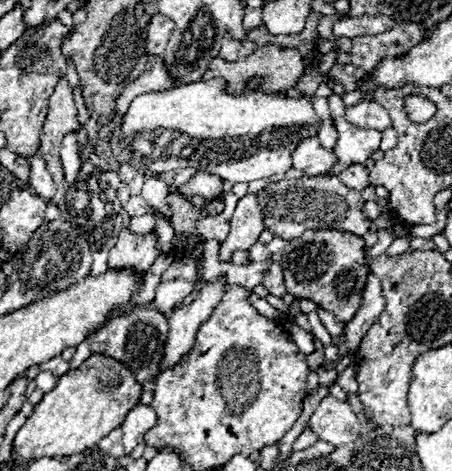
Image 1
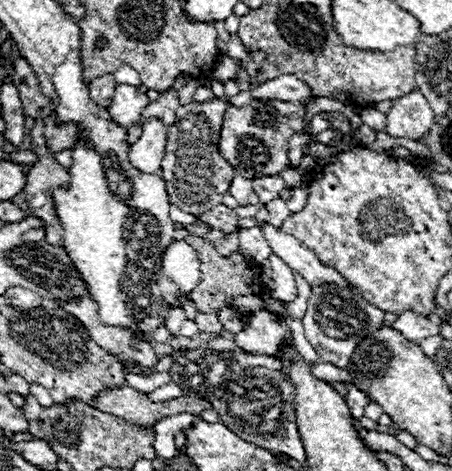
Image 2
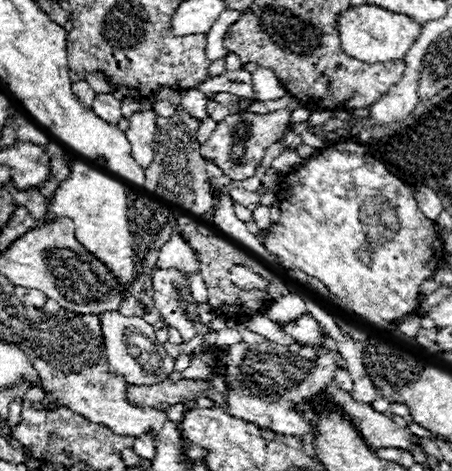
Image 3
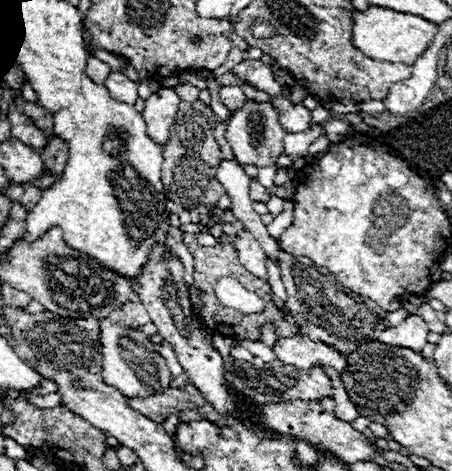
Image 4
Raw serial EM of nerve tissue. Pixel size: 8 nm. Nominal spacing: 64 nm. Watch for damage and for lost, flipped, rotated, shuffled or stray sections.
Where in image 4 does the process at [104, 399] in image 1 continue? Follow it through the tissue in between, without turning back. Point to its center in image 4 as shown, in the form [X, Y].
[394, 386]

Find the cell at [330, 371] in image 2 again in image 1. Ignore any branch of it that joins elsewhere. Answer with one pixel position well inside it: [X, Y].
[81, 355]

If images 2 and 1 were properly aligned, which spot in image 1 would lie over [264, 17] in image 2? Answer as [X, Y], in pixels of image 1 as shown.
[444, 277]

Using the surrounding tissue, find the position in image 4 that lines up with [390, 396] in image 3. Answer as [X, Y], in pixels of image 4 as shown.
[371, 414]

